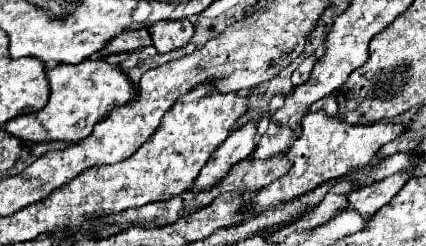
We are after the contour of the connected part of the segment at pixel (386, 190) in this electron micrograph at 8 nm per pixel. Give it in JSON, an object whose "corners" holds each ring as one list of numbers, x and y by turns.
{"corners":[[400,172,400,174,388,176,380,182,352,190,350,202,348,202,346,208,352,208,352,210,360,212,364,218,368,218,370,214,374,214,376,210,386,206,394,198,394,194,408,182,408,178,410,178,410,174]]}

